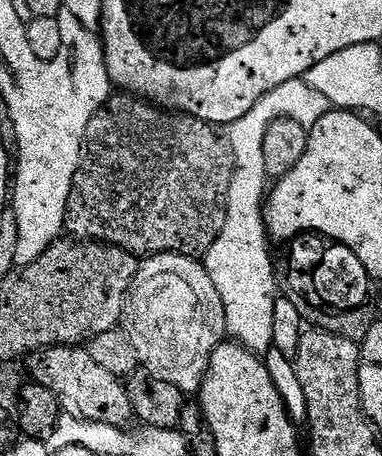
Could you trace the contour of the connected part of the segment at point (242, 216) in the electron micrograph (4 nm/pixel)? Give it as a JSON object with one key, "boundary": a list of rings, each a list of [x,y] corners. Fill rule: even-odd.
{"boundary":[[[293,78],[285,86],[268,92],[252,112],[228,130],[230,146],[234,149],[234,175],[228,192],[226,223],[217,242],[206,251],[204,265],[208,276],[212,276],[212,284],[216,284],[216,292],[220,292],[220,300],[224,300],[227,335],[251,354],[265,355],[273,346],[272,312],[279,299],[274,262],[266,247],[264,203],[268,197],[268,179],[264,168],[264,136],[268,136],[270,126],[282,118],[313,128],[331,109],[330,102],[324,100],[316,88],[305,85],[302,78]]]}

